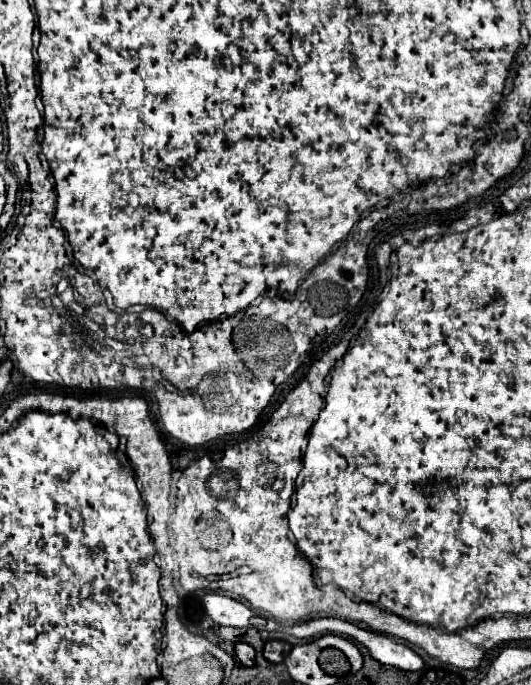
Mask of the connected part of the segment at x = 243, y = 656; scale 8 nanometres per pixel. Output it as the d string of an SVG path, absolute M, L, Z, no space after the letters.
M236 643L236 655L242 665L246 667L254 665L254 649L248 643Z

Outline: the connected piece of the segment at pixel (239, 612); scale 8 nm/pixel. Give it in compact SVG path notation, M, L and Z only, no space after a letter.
M208 593L204 595L204 607L210 619L218 625L230 625L230 627L250 627L252 609L244 603L220 595L220 593Z

